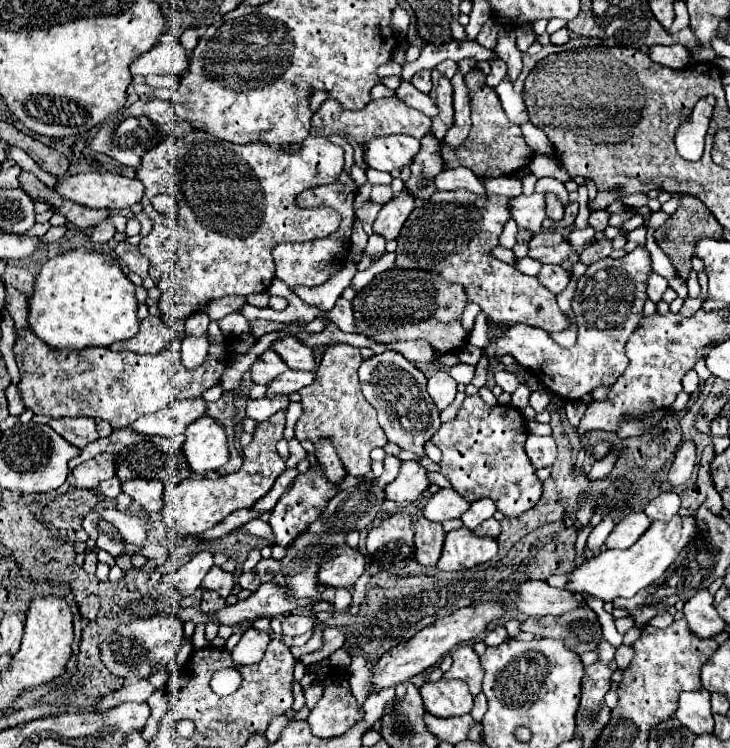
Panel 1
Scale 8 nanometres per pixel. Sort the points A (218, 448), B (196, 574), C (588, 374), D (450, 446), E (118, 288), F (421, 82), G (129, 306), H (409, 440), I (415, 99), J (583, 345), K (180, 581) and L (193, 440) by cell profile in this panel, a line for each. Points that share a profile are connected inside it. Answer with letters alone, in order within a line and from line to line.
A L
B K
C J
D
E G
F
H
I

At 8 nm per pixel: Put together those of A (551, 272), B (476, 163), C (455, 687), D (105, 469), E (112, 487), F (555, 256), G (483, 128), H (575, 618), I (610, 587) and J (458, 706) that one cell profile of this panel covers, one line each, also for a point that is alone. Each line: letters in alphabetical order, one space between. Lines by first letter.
A
B G
C J
D
E
F
H
I

